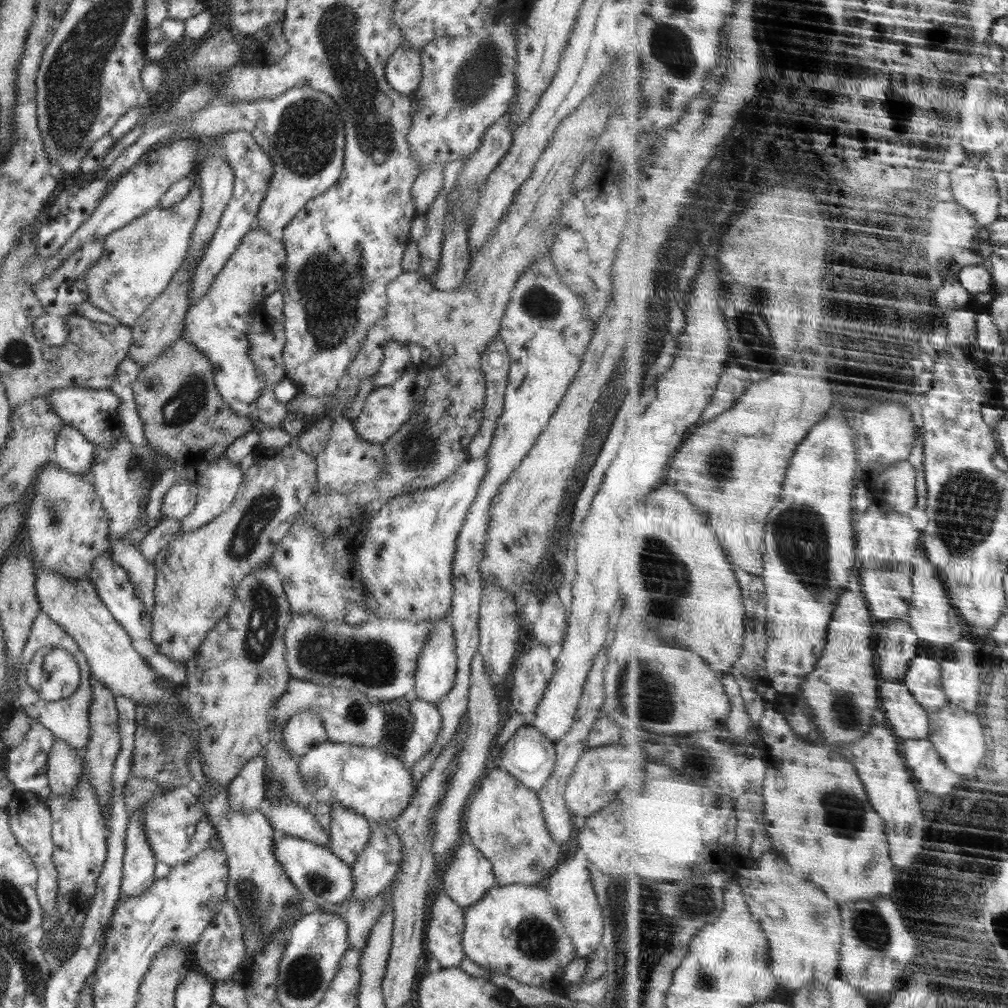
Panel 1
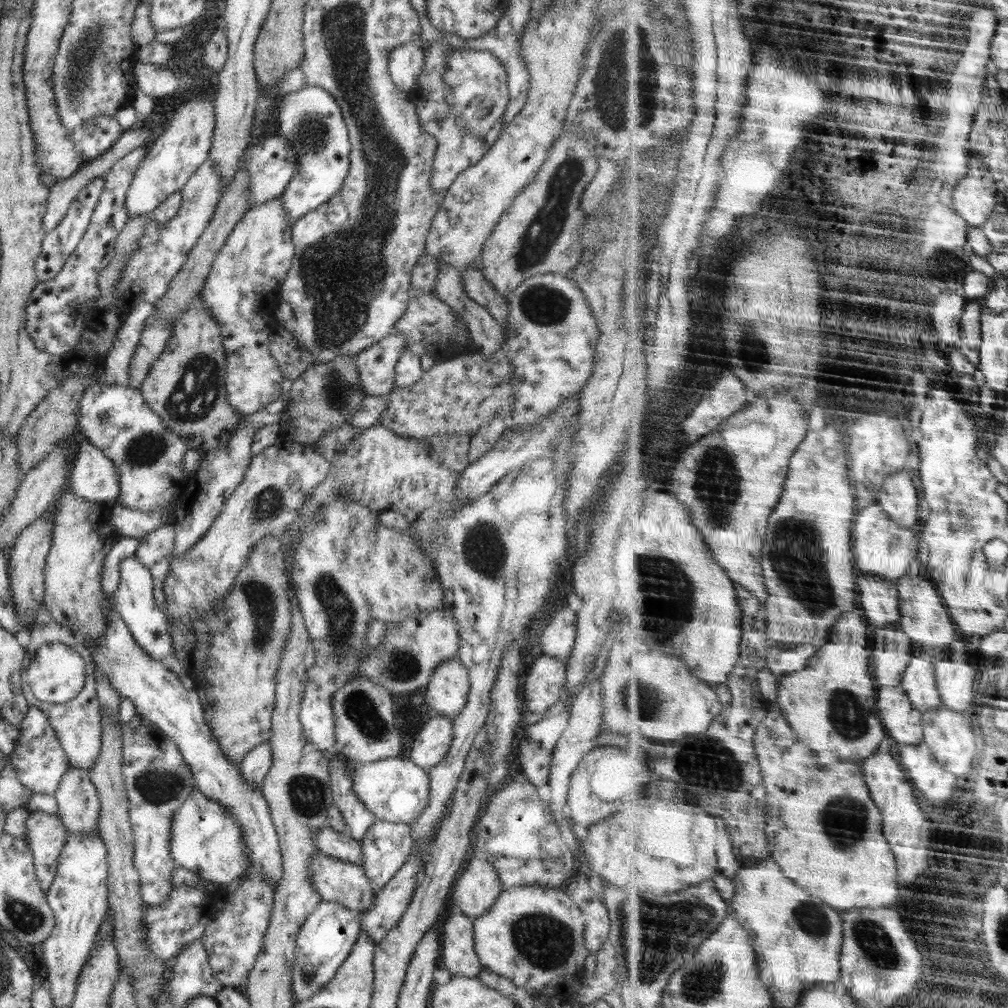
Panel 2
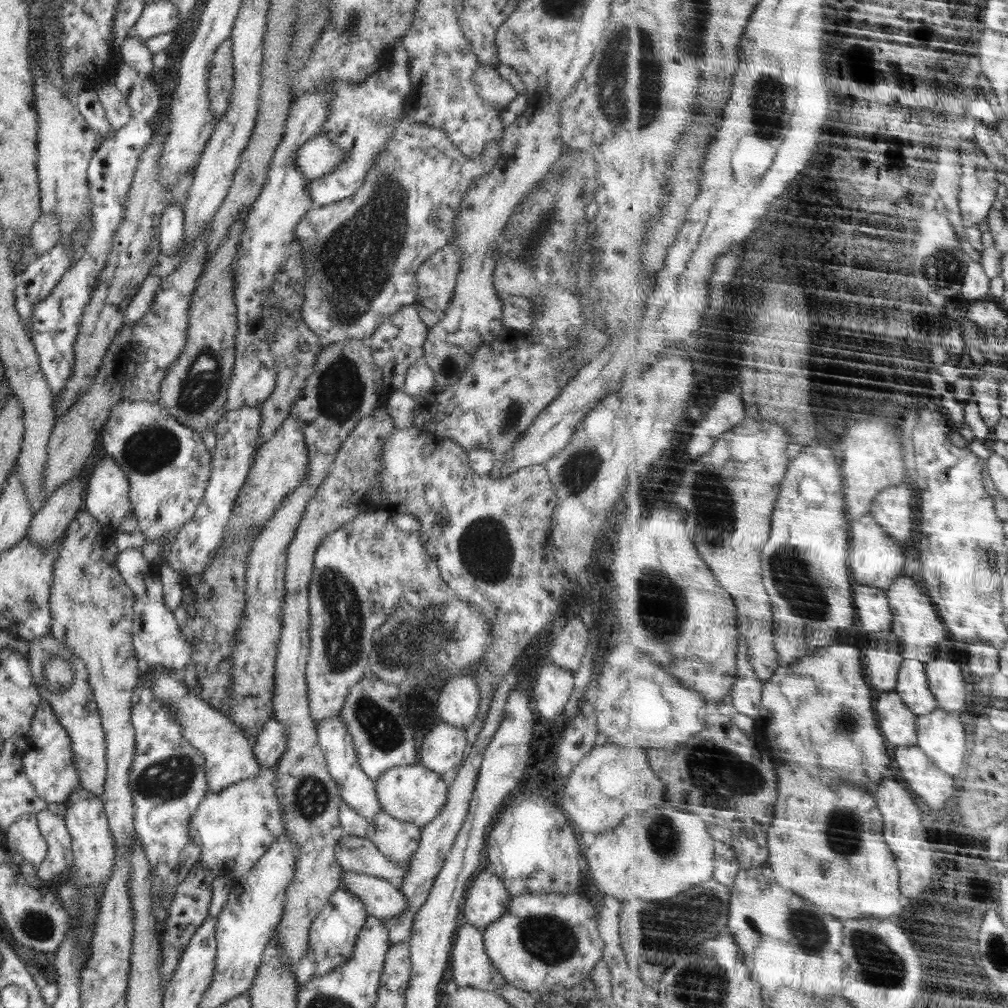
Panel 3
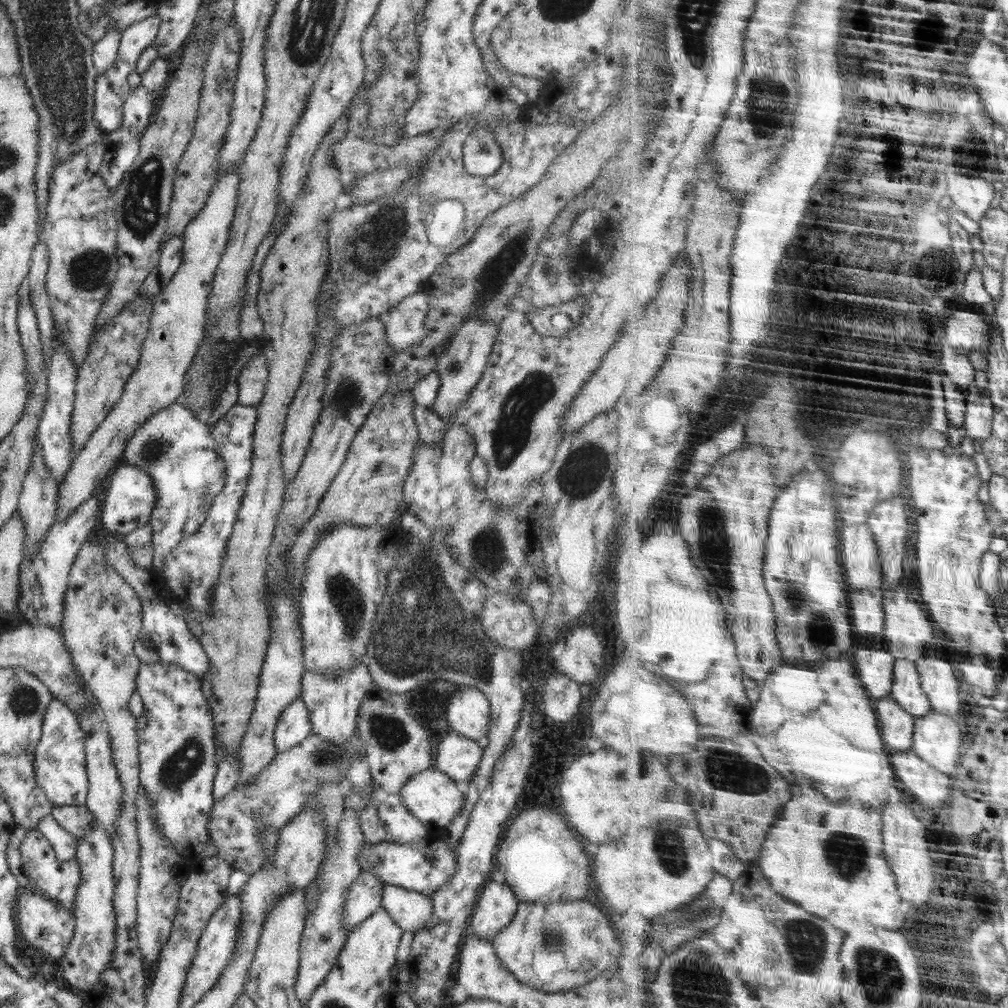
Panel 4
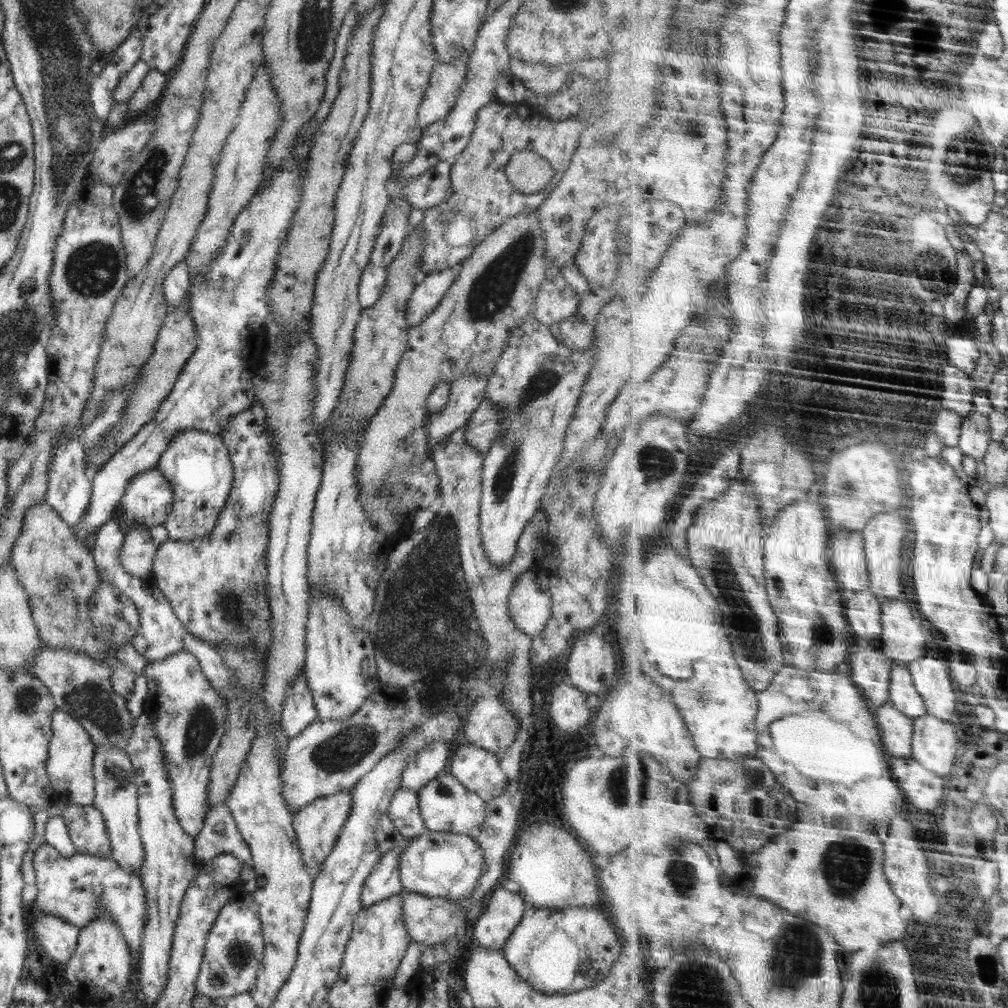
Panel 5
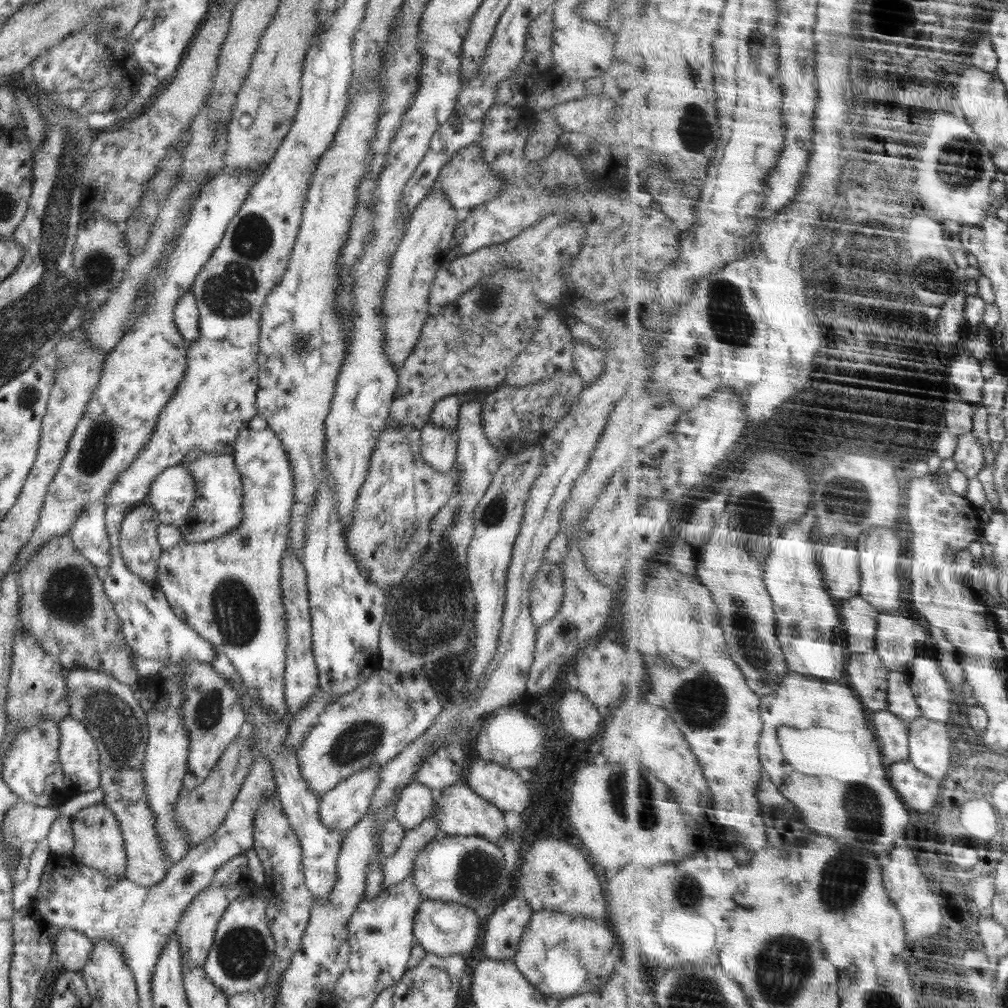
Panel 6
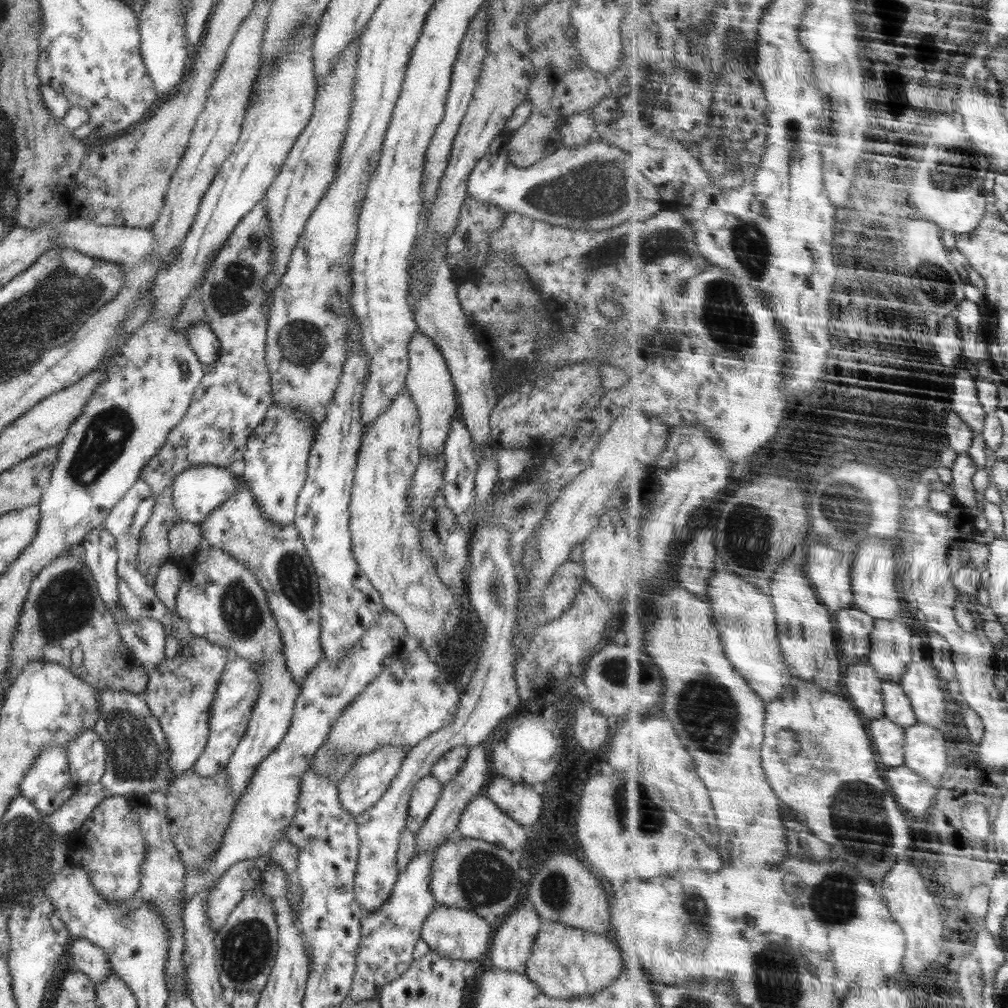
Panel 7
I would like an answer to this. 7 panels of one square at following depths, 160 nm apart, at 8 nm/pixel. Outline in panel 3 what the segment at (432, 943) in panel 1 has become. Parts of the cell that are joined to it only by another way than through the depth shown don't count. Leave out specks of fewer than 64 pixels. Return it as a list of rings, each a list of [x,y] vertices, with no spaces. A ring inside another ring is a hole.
[[[468,923],[455,932],[451,948],[452,979],[458,987],[472,987],[498,993],[505,982],[484,948],[481,929]]]

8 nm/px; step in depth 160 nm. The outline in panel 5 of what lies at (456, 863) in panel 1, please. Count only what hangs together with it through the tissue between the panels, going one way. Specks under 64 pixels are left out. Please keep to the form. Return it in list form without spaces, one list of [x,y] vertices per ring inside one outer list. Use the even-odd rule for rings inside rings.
[[[504,887],[492,889],[480,917],[471,923],[474,942],[487,949],[502,951],[510,933],[524,916],[525,903],[519,893]]]

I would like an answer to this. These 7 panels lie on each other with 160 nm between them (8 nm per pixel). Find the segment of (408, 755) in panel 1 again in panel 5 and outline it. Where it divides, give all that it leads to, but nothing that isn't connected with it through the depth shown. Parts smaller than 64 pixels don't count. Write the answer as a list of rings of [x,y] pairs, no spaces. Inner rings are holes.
[[[468,743],[452,746],[448,774],[472,792],[488,790],[492,797],[501,795],[510,780],[502,771],[498,756]]]

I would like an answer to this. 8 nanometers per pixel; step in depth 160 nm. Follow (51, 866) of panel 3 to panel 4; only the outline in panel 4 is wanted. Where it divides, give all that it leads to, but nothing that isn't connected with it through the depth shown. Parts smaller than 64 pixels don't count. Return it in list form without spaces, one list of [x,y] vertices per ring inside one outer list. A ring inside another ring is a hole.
[[[52,815],[42,817],[37,829],[46,837],[58,860],[68,861],[75,858],[78,840],[62,828]]]

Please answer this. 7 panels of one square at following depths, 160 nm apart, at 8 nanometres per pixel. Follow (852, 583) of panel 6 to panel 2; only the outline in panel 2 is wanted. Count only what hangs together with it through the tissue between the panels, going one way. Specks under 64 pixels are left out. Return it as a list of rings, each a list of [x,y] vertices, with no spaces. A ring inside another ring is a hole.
[[[874,503],[859,511],[858,522],[855,522],[855,553],[858,557],[858,568],[862,574],[884,578],[886,582],[899,582],[916,569],[918,542],[916,538],[919,527],[909,527],[896,522],[884,510]]]

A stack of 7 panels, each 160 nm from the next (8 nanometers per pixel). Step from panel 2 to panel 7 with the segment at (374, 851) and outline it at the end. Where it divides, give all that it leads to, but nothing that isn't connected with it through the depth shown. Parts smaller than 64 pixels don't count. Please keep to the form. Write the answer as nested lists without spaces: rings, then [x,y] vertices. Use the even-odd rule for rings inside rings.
[[[431,774],[421,778],[412,789],[408,803],[406,828],[418,833],[424,821],[433,811],[434,805],[440,798],[444,784]]]

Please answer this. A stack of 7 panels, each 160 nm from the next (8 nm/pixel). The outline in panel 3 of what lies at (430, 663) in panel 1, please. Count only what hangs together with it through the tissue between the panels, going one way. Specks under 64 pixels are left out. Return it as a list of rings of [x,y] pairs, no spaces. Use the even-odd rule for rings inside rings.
[[[455,673],[446,677],[438,697],[438,715],[448,724],[466,728],[478,718],[479,685],[469,675]]]

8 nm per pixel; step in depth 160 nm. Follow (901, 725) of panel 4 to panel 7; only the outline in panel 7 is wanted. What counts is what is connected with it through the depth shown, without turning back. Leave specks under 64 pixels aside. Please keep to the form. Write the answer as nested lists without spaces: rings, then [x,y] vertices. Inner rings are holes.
[[[888,717],[873,720],[869,725],[873,742],[878,746],[879,756],[888,768],[906,764],[907,728],[893,722]]]

